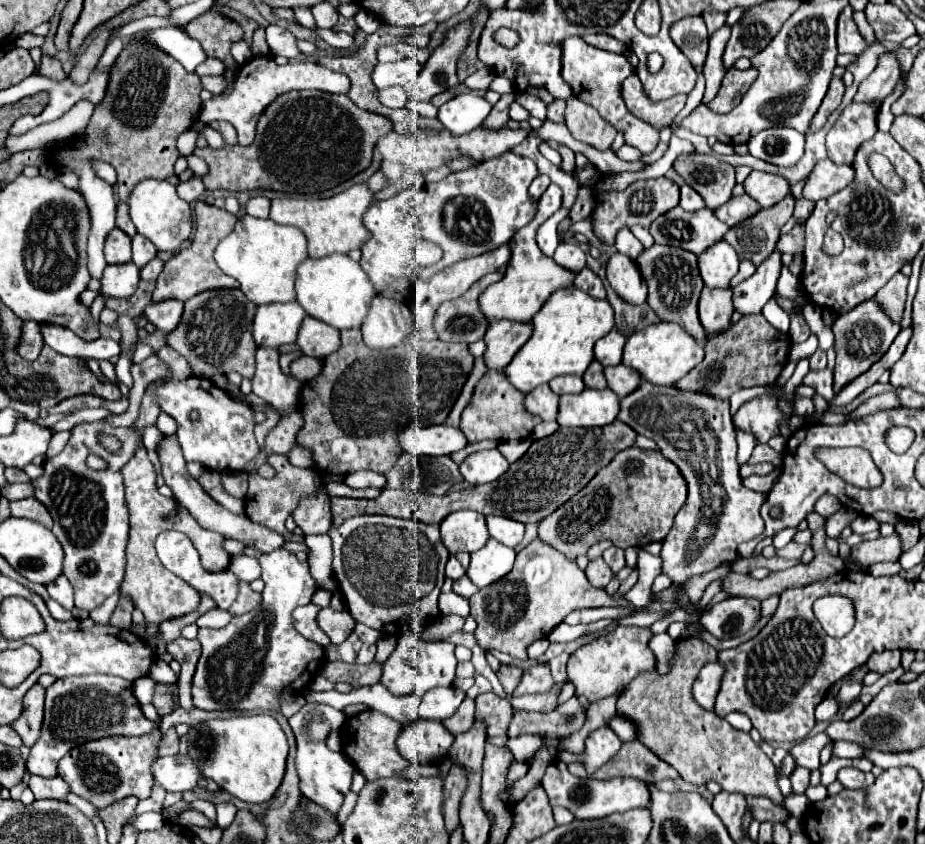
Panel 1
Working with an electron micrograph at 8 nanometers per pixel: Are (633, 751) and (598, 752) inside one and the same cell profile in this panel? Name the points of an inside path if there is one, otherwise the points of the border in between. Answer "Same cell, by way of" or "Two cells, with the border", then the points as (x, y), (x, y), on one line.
Two cells, with the border (568, 765), (579, 762), (584, 765), (586, 772), (592, 775), (606, 762), (609, 762), (616, 756), (623, 743)

